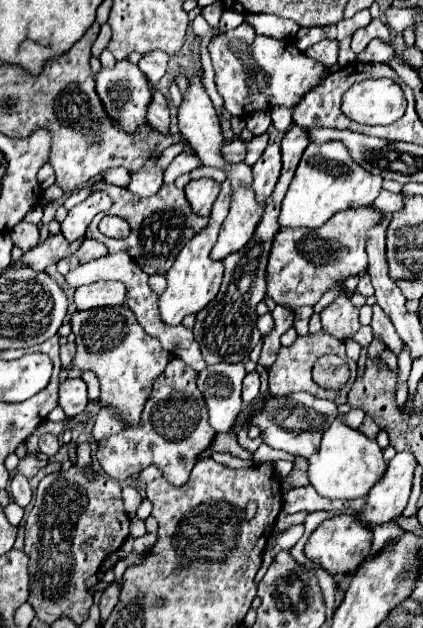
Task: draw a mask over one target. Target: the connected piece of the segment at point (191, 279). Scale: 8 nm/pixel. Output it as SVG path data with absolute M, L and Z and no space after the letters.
M224 180L221 184L222 190L212 206L212 214L210 214L210 222L204 230L200 230L190 242L186 242L186 246L180 250L180 254L176 256L170 272L166 274L168 280L168 288L164 294L158 296L158 306L160 306L160 316L166 324L176 326L182 322L182 318L186 314L196 314L200 312L210 300L214 300L214 296L220 290L220 282L222 282L222 272L224 272L224 264L218 260L210 258L210 250L218 240L218 232L220 226L226 218L230 209L230 182Z

